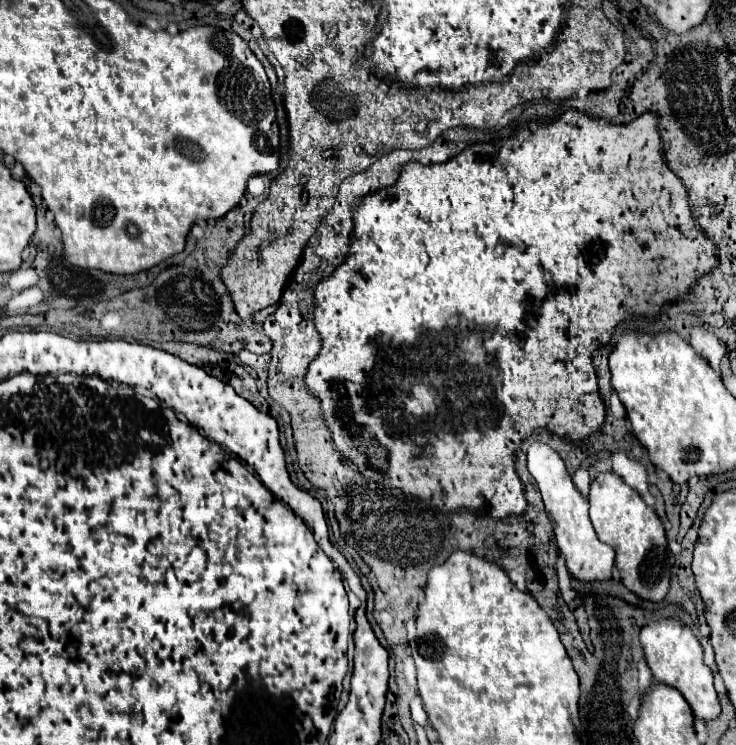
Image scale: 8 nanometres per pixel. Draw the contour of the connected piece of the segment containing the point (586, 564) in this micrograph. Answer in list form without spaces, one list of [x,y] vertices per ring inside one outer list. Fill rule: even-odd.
[[[532,442],[528,448],[528,470],[540,488],[540,494],[542,494],[542,500],[546,506],[546,514],[554,528],[556,544],[566,558],[566,566],[568,566],[570,574],[584,582],[608,580],[612,576],[614,550],[608,544],[598,540],[594,526],[588,518],[588,500],[576,490],[572,476],[568,474],[558,452],[552,450],[548,444]]]

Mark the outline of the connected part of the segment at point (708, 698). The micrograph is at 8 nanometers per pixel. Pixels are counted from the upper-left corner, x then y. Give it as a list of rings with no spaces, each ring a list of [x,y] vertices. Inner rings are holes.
[[[678,618],[654,620],[642,628],[640,644],[644,648],[646,662],[652,670],[654,680],[660,680],[680,690],[686,702],[692,706],[694,716],[704,718],[704,720],[718,718],[720,702],[712,684],[712,670],[704,664],[704,650],[702,650],[700,640],[692,632],[692,626],[680,622]]]

